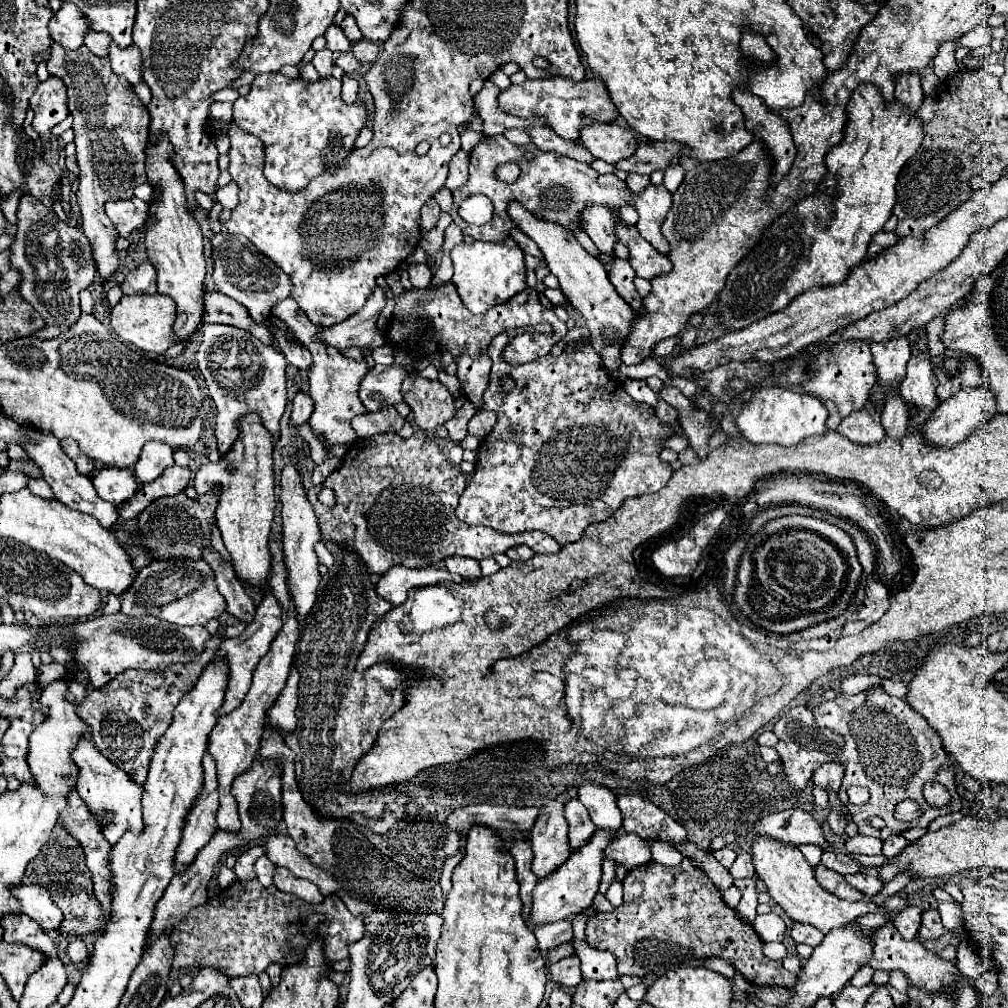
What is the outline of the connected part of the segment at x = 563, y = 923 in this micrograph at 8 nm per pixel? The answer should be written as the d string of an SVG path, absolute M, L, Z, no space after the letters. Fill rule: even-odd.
M560 920L541 926L538 931L534 931L538 939L538 949L542 951L544 957L548 957L548 951L556 949L562 943L572 941L572 923L569 920Z

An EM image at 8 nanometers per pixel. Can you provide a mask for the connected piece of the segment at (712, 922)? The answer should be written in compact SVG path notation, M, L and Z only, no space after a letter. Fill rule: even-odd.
M682 859L676 867L658 865L654 861L630 869L624 877L624 903L622 907L610 911L610 913L598 913L594 915L586 925L588 943L596 949L608 949L616 955L618 961L618 973L620 975L638 975L644 977L648 973L664 975L666 971L680 967L680 965L704 965L710 957L724 957L734 963L734 967L752 983L752 985L778 985L788 987L792 981L796 981L794 973L786 971L782 967L782 961L772 961L762 953L764 941L754 931L750 923L746 923L734 909L730 909L720 889L712 885L708 875L702 869L696 869L692 861Z

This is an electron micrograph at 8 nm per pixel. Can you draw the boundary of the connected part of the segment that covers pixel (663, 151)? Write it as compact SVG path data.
M640 141L638 149L632 157L618 161L614 165L614 169L622 169L626 173L634 171L634 173L644 173L644 175L652 175L658 169L666 169L672 159L678 159L682 155L684 147L676 145L676 143L666 143L666 141Z

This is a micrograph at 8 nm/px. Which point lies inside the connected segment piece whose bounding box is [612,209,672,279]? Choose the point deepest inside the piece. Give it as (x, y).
(645, 260)

